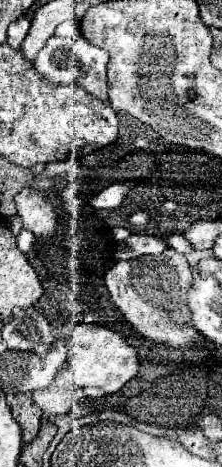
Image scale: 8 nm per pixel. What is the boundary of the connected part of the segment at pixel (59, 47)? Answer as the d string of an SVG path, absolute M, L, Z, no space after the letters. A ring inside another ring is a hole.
M82 34L76 38L60 38L52 36L46 46L40 50L34 68L46 78L50 84L80 84L88 94L96 96L102 102L108 102L108 78L106 78L106 64L108 64L108 54L106 50L92 46Z

